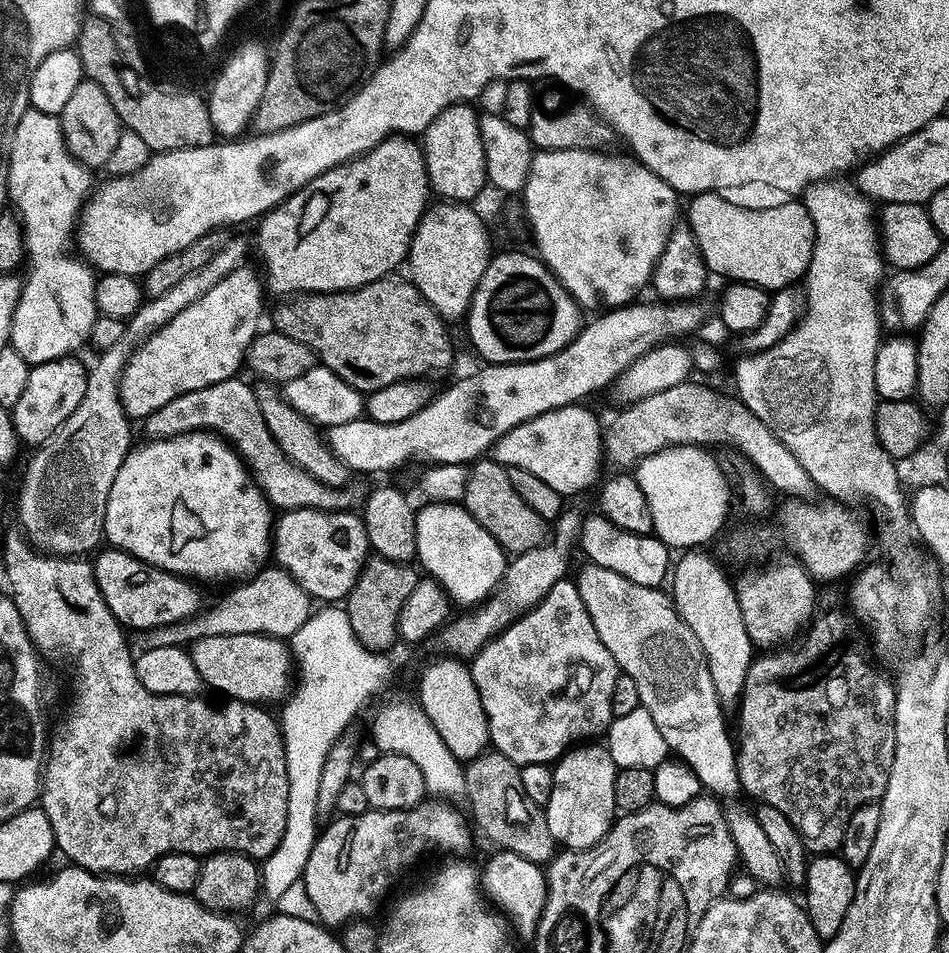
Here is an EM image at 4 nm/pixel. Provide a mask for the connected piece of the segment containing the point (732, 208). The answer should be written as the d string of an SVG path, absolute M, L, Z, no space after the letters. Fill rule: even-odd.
M719 191L698 192L689 199L686 226L694 234L705 268L729 276L729 281L757 284L765 290L795 285L808 271L814 254L816 235L808 207L796 202L777 208L743 208L724 196Z

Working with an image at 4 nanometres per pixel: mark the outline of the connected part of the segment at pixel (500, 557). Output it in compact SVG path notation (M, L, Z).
M425 503L425 508L416 512L416 555L419 567L425 568L427 575L444 587L449 601L466 606L479 606L495 591L503 578L506 553L498 541L468 513L463 503Z

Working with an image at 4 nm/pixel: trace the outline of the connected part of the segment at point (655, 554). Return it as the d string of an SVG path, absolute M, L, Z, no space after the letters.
M599 514L585 515L580 526L578 541L579 551L588 555L591 563L602 566L606 570L614 570L614 574L622 574L630 582L647 588L660 588L669 579L670 560L668 564L669 545L663 544L655 534L639 536L630 534L630 530L622 530L614 526L608 519Z

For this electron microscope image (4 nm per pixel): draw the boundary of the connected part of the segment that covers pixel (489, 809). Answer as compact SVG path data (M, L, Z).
M485 750L464 764L464 796L473 825L497 849L513 852L530 862L544 866L556 855L558 845L550 834L544 808L534 803L522 787L521 765L495 750Z

